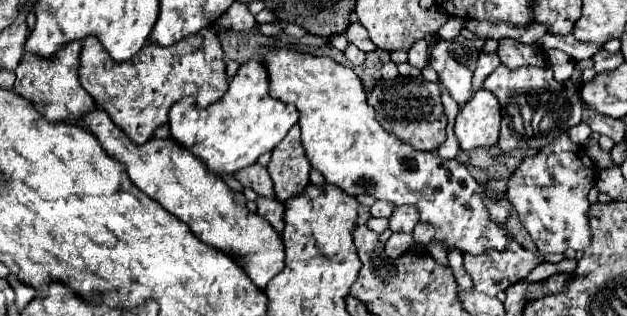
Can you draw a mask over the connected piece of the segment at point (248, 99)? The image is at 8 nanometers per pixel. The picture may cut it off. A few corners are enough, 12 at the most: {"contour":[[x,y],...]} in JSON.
{"contour":[[263,63],[239,67],[225,97],[189,97],[169,131],[211,173],[273,151],[299,113],[269,95]]}

